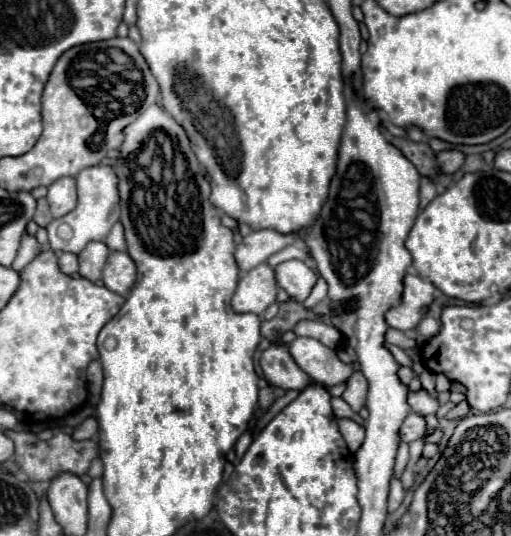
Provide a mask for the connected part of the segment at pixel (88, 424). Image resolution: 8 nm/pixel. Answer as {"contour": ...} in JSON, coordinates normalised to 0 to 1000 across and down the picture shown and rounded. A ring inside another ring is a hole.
{"contour":[[[170,778],[155,797],[143,800],[143,815],[147,815],[151,823],[178,819],[186,808],[190,808],[190,785],[186,785],[182,778]]]}

